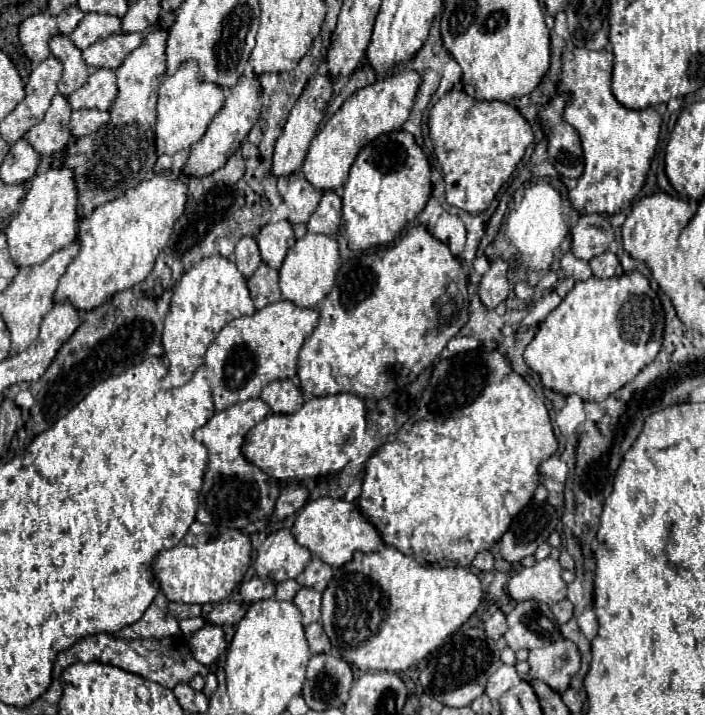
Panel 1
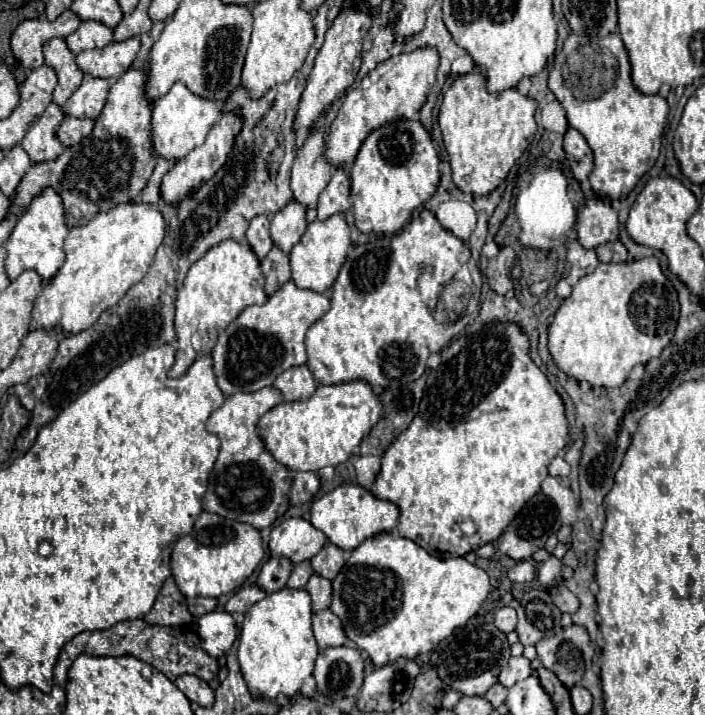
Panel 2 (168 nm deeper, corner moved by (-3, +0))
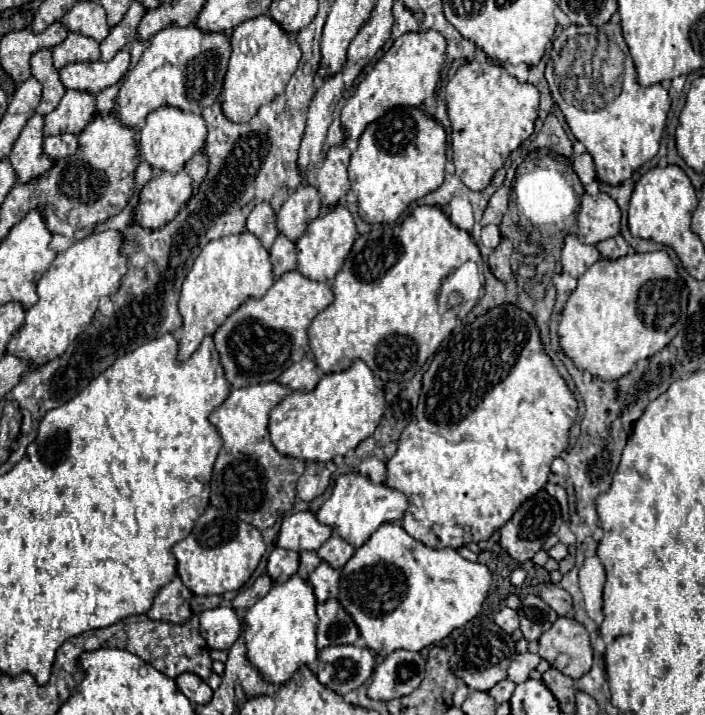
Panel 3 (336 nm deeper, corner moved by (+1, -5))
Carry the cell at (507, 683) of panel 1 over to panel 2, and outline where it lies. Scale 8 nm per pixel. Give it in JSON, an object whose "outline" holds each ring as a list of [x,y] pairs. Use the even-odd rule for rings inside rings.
{"outline":[[[512,657],[512,659],[508,661],[508,665],[500,671],[498,679],[500,679],[500,683],[502,683],[504,687],[510,689],[516,681],[526,679],[526,677],[530,677],[530,675],[532,675],[530,659],[526,659],[526,657]]]}

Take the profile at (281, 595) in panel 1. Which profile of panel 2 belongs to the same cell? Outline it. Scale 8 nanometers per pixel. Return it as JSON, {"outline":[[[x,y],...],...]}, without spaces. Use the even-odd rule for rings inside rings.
{"outline":[[[302,561],[300,565],[294,567],[294,571],[292,571],[290,579],[288,579],[288,587],[302,589],[302,587],[306,587],[310,577],[312,577],[312,565],[310,565],[310,561]]]}

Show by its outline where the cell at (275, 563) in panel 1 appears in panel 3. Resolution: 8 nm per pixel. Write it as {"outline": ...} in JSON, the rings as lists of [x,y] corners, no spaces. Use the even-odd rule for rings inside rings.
{"outline":[[[296,512],[282,520],[276,546],[292,552],[318,550],[332,536],[332,528],[320,524],[312,512]]]}

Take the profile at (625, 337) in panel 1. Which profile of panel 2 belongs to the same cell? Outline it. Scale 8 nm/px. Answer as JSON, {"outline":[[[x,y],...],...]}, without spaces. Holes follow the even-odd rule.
{"outline":[[[644,257],[628,263],[600,263],[590,275],[584,275],[574,285],[572,295],[564,299],[556,311],[554,323],[548,327],[548,349],[554,363],[576,381],[588,381],[592,387],[620,387],[634,365],[660,357],[674,335],[678,313],[680,305],[674,285],[662,273],[658,257]]]}

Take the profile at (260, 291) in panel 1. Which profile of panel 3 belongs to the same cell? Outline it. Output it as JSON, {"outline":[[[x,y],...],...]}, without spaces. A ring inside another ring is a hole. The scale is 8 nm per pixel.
{"outline":[[[282,234],[274,240],[274,244],[270,248],[270,262],[274,268],[274,280],[278,280],[282,274],[292,272],[296,268],[294,244],[288,242],[288,238],[284,238]]]}

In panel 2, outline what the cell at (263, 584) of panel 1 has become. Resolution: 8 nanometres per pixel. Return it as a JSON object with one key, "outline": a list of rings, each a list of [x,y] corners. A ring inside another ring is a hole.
{"outline":[[[272,557],[262,565],[260,575],[258,575],[258,585],[266,593],[280,591],[286,587],[286,581],[288,581],[292,569],[294,569],[294,565],[286,557]]]}

